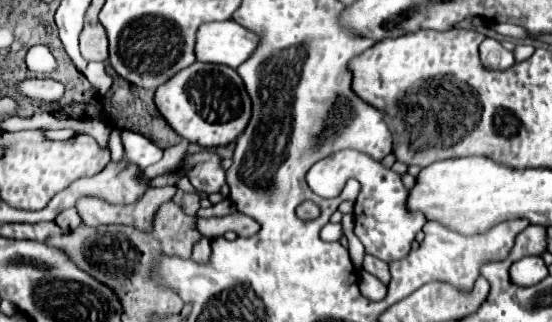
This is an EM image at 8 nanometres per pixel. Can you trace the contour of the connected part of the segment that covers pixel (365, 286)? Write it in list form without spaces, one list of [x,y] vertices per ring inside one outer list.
[[[359,270],[359,286],[361,286],[361,294],[372,301],[380,301],[387,294],[387,286],[365,270]]]

